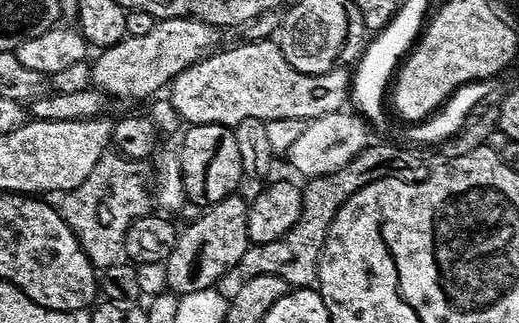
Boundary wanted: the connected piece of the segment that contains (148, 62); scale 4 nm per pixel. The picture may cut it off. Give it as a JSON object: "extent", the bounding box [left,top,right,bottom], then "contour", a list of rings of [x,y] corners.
{"extent":[91,18,205,98],"contour":[[[162,18],[157,21],[146,36],[137,38],[124,37],[118,44],[101,49],[96,60],[91,63],[91,85],[113,94],[116,98],[144,98],[155,90],[169,85],[173,78],[177,78],[187,66],[193,66],[205,57],[202,53],[202,22],[197,18]]]}

